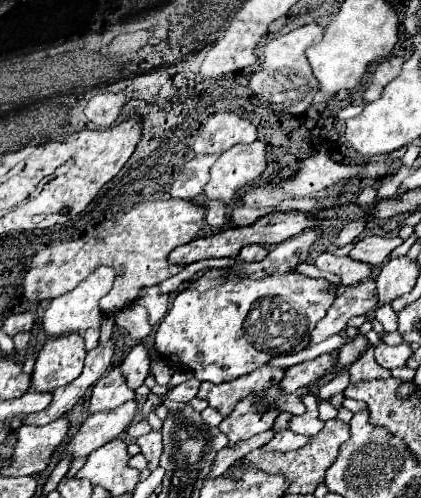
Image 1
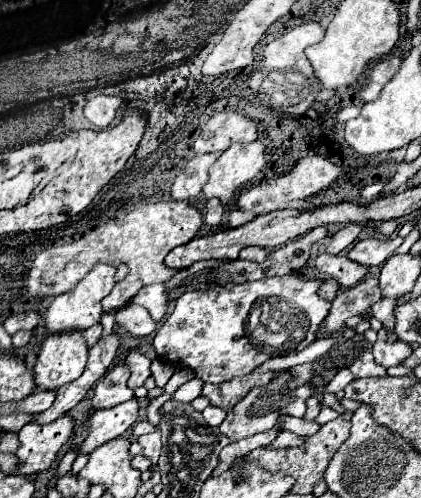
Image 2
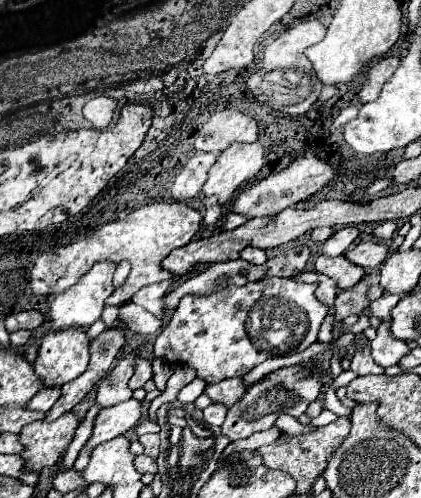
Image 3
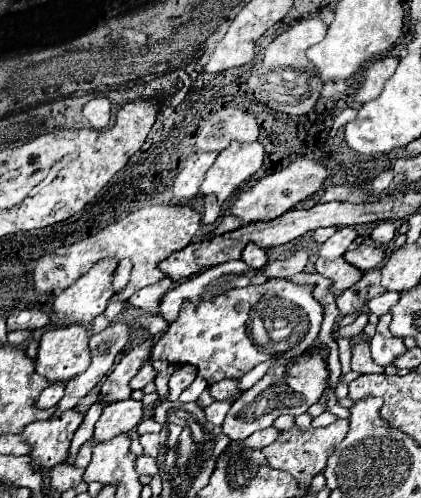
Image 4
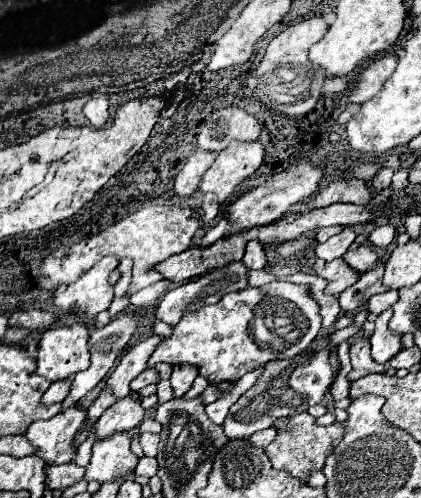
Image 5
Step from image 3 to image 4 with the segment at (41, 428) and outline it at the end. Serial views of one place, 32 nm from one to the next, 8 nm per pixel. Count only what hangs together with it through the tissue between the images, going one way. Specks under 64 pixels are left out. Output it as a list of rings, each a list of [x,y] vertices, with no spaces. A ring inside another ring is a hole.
[[[68,410],[58,418],[32,422],[24,428],[22,438],[32,448],[30,458],[36,468],[52,468],[62,464],[68,456],[68,448],[74,432],[82,422],[82,414]]]

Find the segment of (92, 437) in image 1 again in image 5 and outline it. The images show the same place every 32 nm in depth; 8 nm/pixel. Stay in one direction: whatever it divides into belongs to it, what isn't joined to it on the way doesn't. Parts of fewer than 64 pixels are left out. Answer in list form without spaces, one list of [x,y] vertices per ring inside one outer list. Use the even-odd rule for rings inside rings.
[[[130,396],[126,400],[118,400],[96,422],[96,438],[104,440],[118,432],[130,432],[142,422],[142,418],[144,418],[144,408],[140,400],[134,400]]]

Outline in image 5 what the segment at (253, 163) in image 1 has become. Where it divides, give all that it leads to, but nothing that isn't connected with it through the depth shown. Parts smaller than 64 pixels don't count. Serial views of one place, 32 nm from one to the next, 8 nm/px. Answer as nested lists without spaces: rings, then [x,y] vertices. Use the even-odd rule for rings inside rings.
[[[232,142],[226,150],[222,150],[214,164],[206,170],[200,190],[214,192],[218,202],[224,202],[232,190],[252,176],[264,162],[264,148],[260,142]]]

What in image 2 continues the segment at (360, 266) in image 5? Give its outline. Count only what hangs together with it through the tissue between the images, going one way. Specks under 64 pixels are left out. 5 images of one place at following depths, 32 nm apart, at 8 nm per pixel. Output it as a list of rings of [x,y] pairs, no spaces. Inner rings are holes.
[[[396,236],[396,238],[386,238],[386,240],[378,240],[378,238],[366,238],[366,240],[360,240],[350,252],[348,252],[348,258],[354,260],[354,262],[360,262],[368,268],[372,266],[380,266],[384,264],[392,254],[394,250],[402,244],[402,238]]]

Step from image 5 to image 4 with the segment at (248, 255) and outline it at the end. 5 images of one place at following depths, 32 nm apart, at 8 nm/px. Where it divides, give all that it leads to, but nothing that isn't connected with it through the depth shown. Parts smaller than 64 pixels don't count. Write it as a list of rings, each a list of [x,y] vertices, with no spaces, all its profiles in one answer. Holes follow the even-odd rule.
[[[248,244],[248,246],[244,248],[242,260],[244,260],[248,266],[252,266],[252,268],[262,268],[262,266],[268,262],[266,252],[264,252],[262,248],[258,248],[256,244]]]

